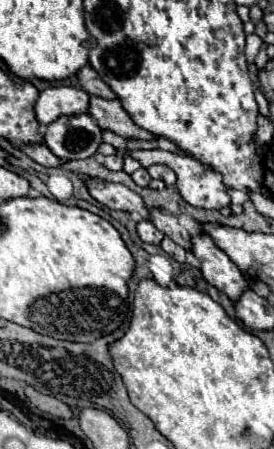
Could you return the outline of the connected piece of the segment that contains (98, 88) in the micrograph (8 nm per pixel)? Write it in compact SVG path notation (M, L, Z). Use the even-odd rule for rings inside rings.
M85 65L83 69L79 69L77 77L79 77L81 89L87 91L89 95L97 95L97 97L103 97L103 99L115 99L115 93L101 81L101 77L93 71L93 67Z

